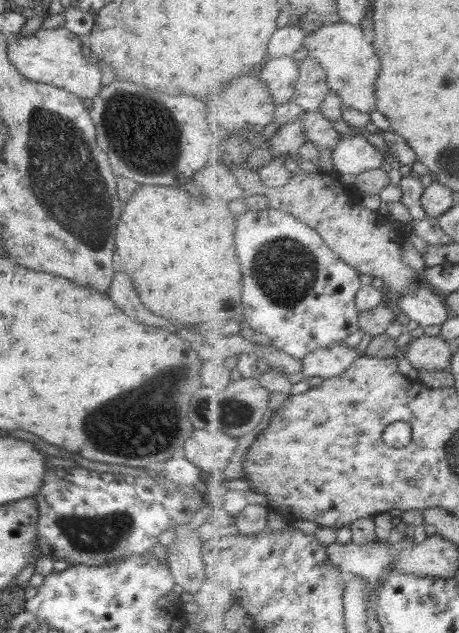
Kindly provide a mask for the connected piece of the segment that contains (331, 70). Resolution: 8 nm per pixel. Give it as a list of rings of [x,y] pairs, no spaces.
[[[343,20],[323,25],[316,31],[308,32],[304,48],[308,56],[316,58],[325,67],[330,91],[336,92],[341,102],[361,113],[376,111],[375,88],[379,82],[382,62],[373,46],[363,38],[363,30],[359,26]]]

